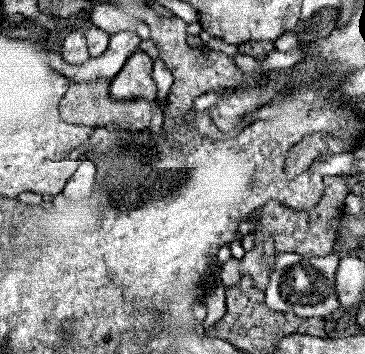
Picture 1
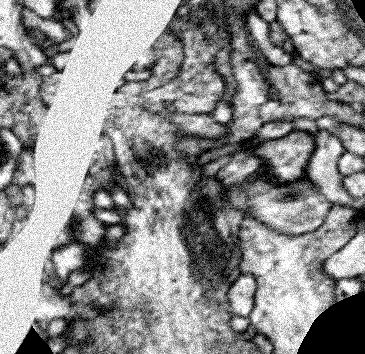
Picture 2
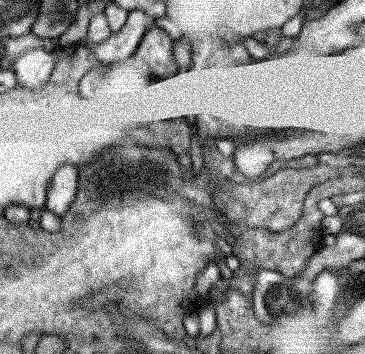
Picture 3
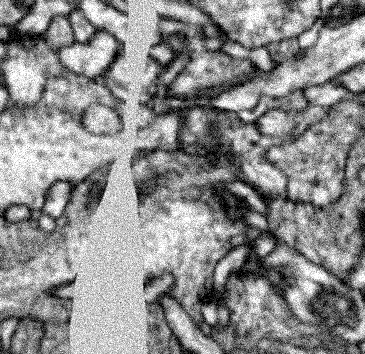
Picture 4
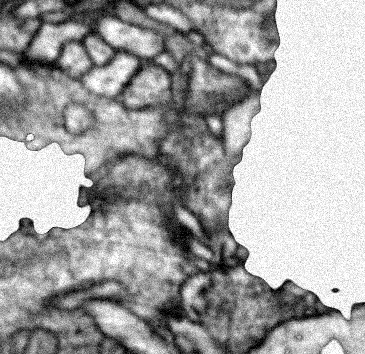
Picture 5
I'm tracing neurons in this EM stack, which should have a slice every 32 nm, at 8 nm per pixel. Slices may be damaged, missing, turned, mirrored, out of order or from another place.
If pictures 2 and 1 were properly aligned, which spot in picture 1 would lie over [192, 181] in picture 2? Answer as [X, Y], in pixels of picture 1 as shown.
[162, 153]

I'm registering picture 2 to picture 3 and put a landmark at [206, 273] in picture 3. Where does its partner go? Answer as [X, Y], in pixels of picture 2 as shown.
[118, 237]

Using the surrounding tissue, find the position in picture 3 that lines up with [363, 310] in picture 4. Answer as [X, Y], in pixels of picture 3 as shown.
[303, 301]

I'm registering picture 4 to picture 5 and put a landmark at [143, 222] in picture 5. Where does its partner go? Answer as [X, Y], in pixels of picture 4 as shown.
[182, 204]

